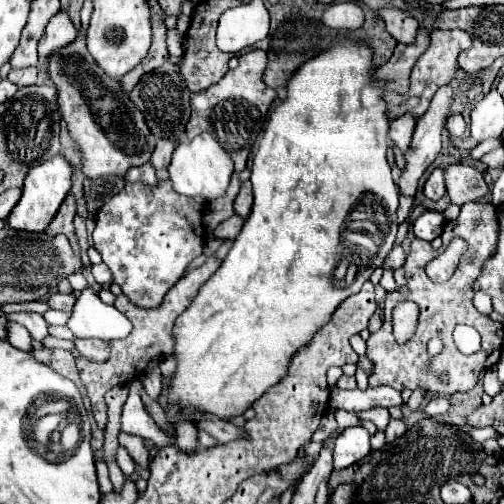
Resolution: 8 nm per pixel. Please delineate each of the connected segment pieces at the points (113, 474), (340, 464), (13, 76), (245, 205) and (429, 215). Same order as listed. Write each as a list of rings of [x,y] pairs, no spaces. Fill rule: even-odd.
[[[119,465],[109,467],[109,477],[111,477],[111,483],[113,483],[113,491],[121,491],[121,487],[123,487],[123,483],[125,483],[125,475],[123,475],[123,471],[119,469]]]
[[[349,427],[335,441],[333,467],[335,469],[345,469],[345,467],[361,461],[369,451],[371,451],[371,447],[369,447],[369,433],[367,433],[367,429],[363,429],[363,427]]]
[[[25,67],[25,69],[11,69],[9,77],[11,83],[15,83],[17,87],[29,87],[35,85],[39,81],[39,67]]]
[[[245,181],[245,183],[241,185],[241,191],[239,191],[237,199],[235,199],[235,213],[237,213],[239,217],[243,217],[243,219],[245,219],[245,217],[251,213],[251,205],[253,205],[251,181]]]
[[[427,211],[413,221],[413,233],[417,239],[433,241],[443,233],[443,225],[445,225],[445,217],[441,213]]]

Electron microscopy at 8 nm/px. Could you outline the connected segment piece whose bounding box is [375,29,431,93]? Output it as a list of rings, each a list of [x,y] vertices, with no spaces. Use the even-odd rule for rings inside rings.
[[[419,29],[417,33],[417,41],[413,45],[397,45],[393,57],[389,59],[389,63],[381,65],[375,71],[377,79],[383,79],[387,85],[387,91],[397,91],[397,93],[405,93],[409,89],[409,75],[413,65],[417,63],[419,55],[429,47],[429,35]]]

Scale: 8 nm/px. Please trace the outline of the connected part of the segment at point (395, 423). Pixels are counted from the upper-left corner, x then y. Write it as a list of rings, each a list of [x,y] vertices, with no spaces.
[[[391,419],[391,423],[389,423],[389,425],[387,425],[387,429],[385,429],[385,437],[387,437],[387,443],[393,443],[393,439],[401,437],[405,431],[407,431],[407,425],[405,425],[405,421],[399,421],[399,419]]]

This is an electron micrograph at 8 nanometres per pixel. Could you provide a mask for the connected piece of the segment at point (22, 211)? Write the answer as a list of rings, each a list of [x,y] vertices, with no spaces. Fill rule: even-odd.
[[[55,155],[53,159],[33,167],[33,171],[29,171],[29,175],[25,177],[25,187],[19,203],[13,207],[13,211],[7,217],[7,225],[17,231],[43,233],[51,223],[51,219],[55,217],[63,199],[67,197],[69,189],[71,189],[71,167],[61,155]]]

